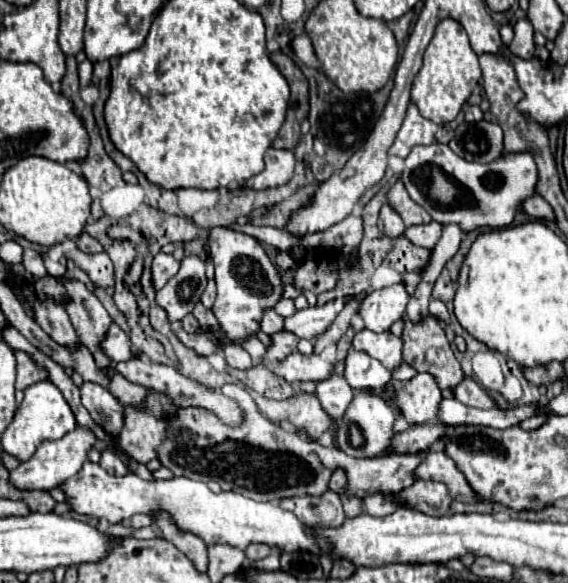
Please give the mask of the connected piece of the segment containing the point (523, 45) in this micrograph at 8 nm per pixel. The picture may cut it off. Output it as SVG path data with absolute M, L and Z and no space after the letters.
M524 18L514 24L514 40L508 46L510 52L518 58L532 58L534 56L534 40L532 40L532 24Z

